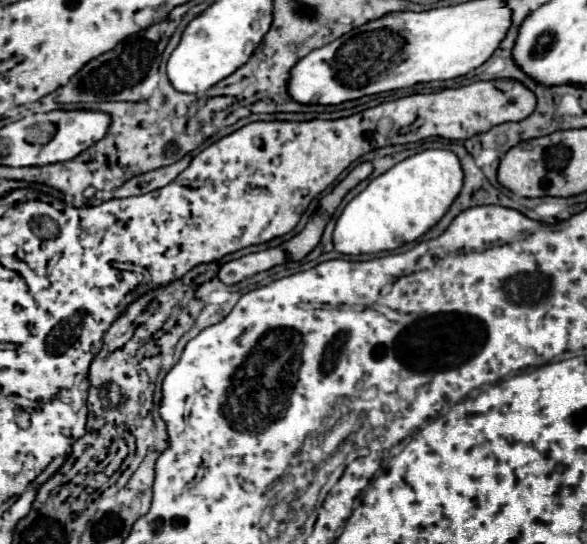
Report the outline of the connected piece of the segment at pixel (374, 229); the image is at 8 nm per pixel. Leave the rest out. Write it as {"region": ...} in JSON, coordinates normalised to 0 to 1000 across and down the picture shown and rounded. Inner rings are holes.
{"region":[[[767,276],[712,279],[630,338],[589,375],[569,419],[569,460],[579,467],[641,467],[675,460],[726,430],[770,379],[790,342],[790,313]]]}

